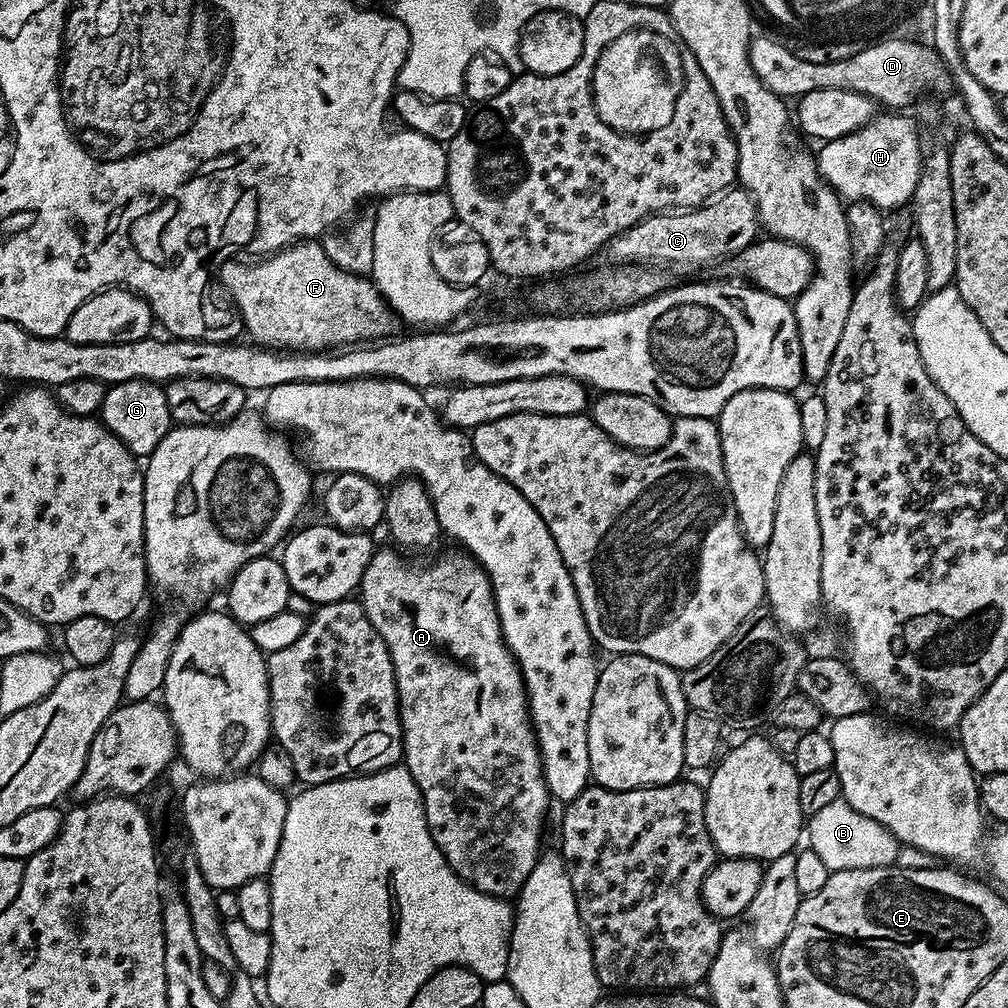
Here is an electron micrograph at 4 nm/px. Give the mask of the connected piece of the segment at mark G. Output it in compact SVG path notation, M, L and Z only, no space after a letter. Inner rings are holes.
M131 380L111 385L105 391L98 416L137 458L151 456L158 442L162 442L162 438L174 424L164 388L151 380Z

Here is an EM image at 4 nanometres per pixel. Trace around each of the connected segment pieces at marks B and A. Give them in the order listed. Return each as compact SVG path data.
M842 798L830 802L830 806L818 810L818 814L807 817L806 844L807 847L814 850L814 854L818 854L818 858L822 858L822 862L826 862L829 872L886 868L895 865L899 861L896 859L899 858L900 851L902 851L900 841L896 839L894 834L890 834L890 830L886 830L886 826L874 822L874 818L866 818L866 814L858 814L858 810L854 810L854 806L850 806Z
M388 546L381 547L373 551L370 562L362 574L358 599L366 610L366 618L370 618L374 630L378 630L382 642L386 644L386 650L390 652L396 679L396 697L400 707L400 729L404 735L402 764L414 778L424 799L424 813L430 838L434 838L434 846L442 850L454 874L458 874L460 879L465 880L473 888L491 896L512 898L519 893L526 878L530 878L530 870L534 870L536 861L542 855L540 835L544 832L544 815L548 812L550 797L544 781L544 767L540 761L540 746L536 742L536 731L532 728L532 718L528 714L528 695L524 692L524 676L516 665L516 659L512 657L512 651L504 641L492 584L488 581L484 569L467 552L455 551L448 552L445 556L430 561L429 564L411 564L410 561L400 557L403 555L399 551Z

